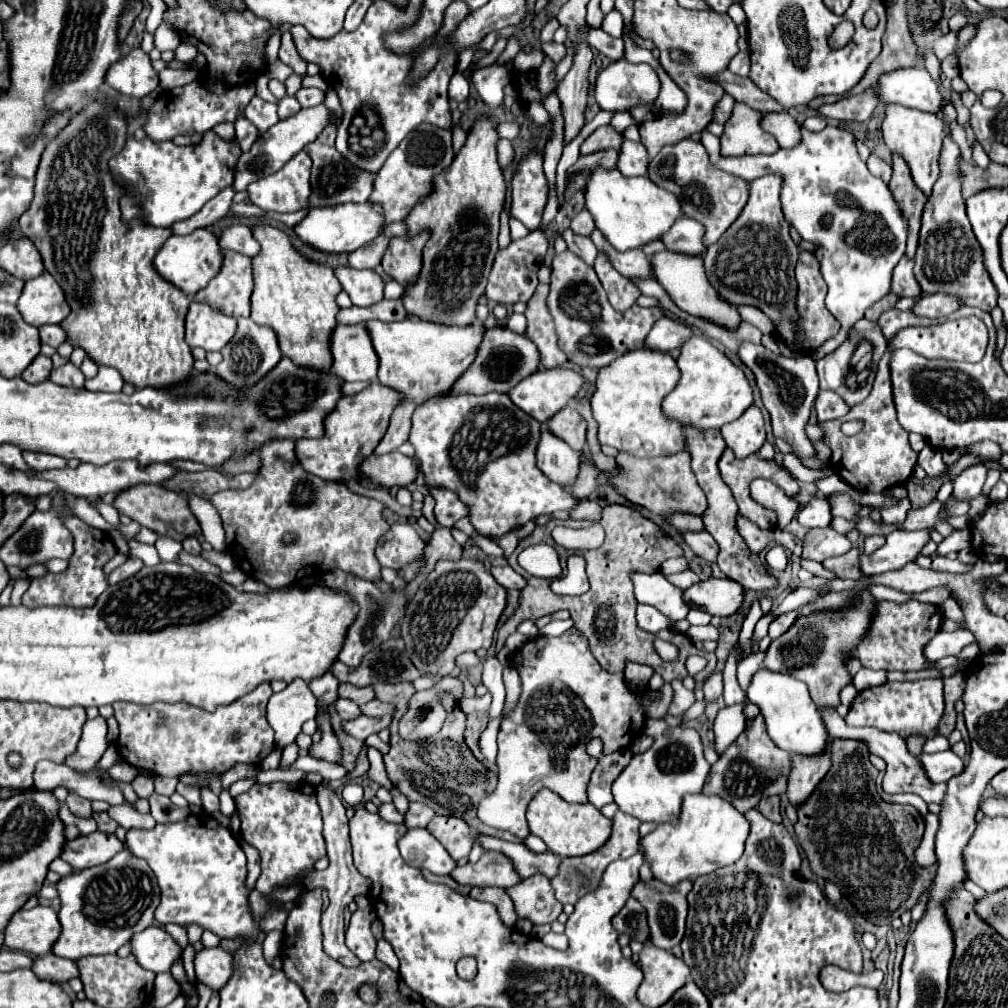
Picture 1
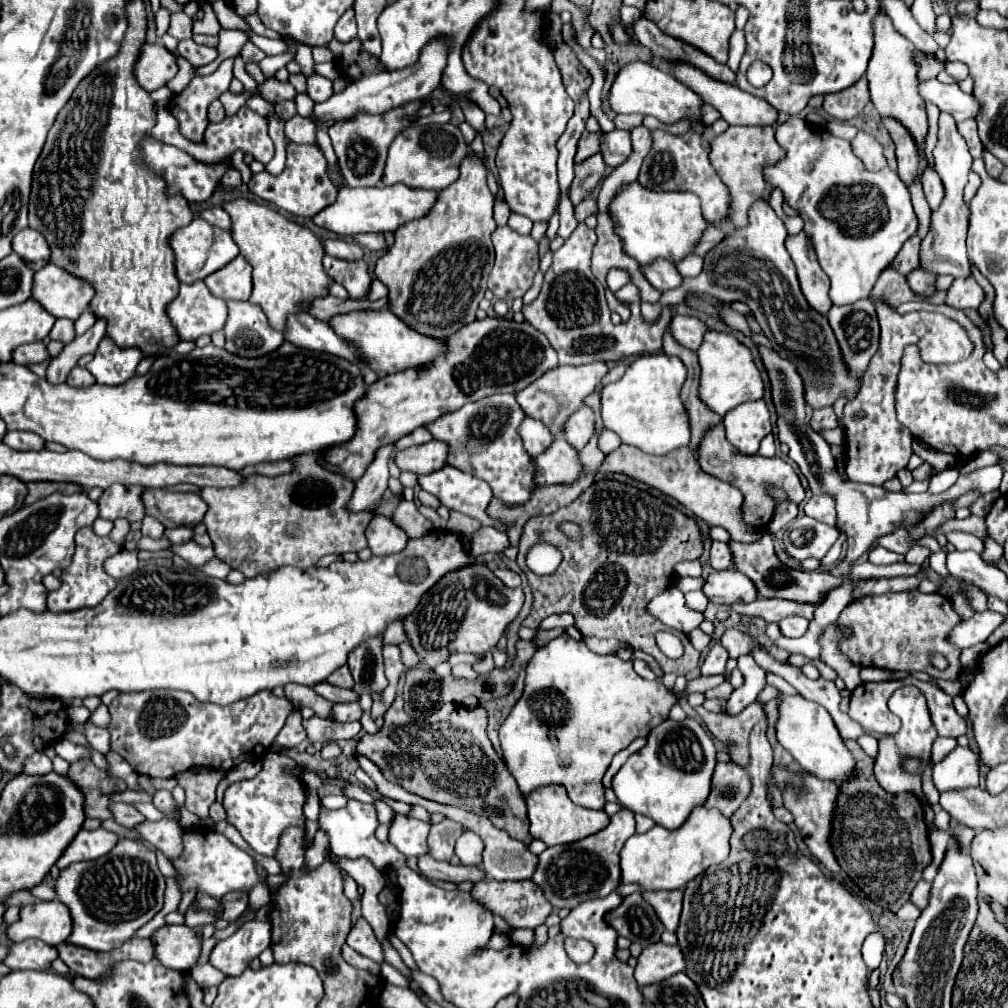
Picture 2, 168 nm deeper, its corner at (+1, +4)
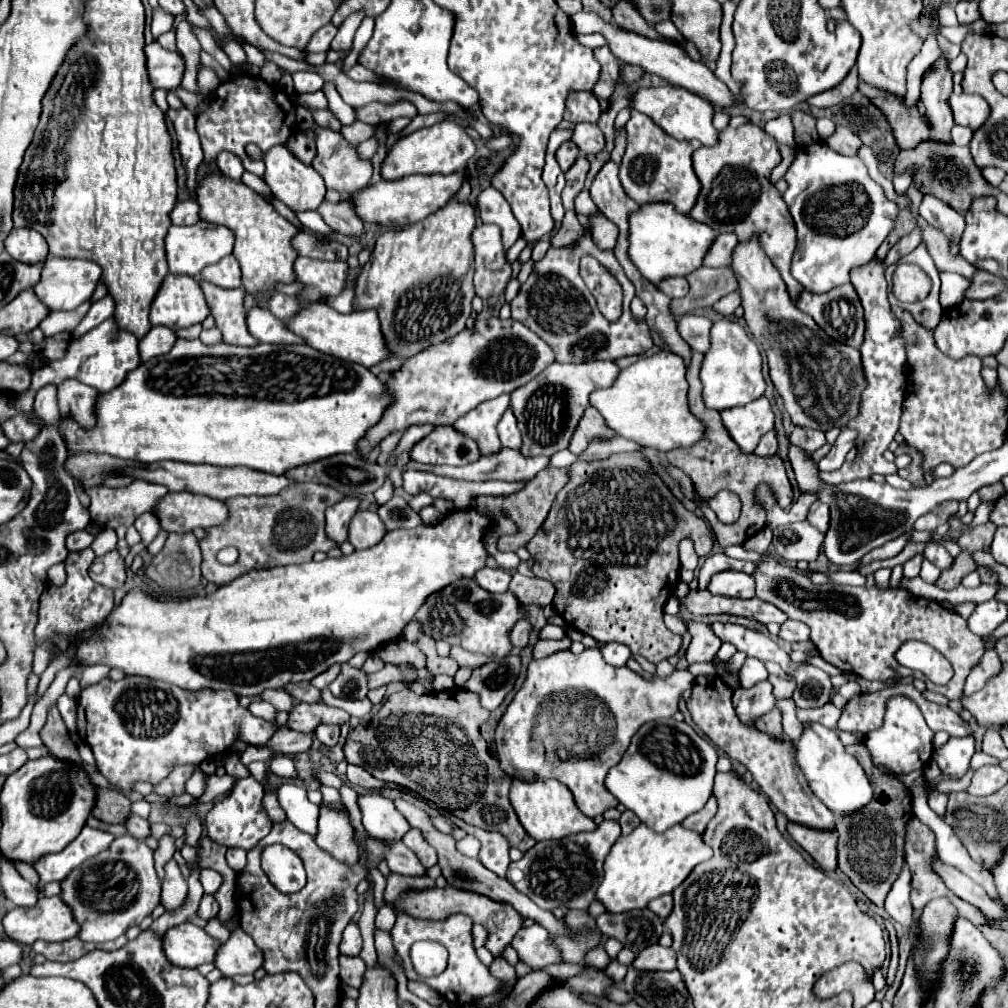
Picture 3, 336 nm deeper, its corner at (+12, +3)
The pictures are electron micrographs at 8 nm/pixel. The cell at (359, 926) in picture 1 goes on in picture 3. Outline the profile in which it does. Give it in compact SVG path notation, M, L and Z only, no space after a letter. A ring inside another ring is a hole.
M351 921L351 923L345 927L345 931L343 931L343 939L341 939L339 949L341 949L343 955L355 957L355 955L361 953L361 943L363 943L363 941L361 941L359 927L357 927L355 921Z

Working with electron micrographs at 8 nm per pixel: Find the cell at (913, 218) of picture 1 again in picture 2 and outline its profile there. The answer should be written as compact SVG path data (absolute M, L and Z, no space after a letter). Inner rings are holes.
M884 116L882 122L896 144L898 176L908 186L916 174L916 168L918 168L918 146L914 142L914 138L910 136L910 132L900 122L896 122L894 118L888 118L888 116Z

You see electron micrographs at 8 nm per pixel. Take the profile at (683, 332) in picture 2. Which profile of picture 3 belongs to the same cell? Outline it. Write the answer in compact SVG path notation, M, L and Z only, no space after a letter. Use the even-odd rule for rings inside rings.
M687 313L687 315L679 317L677 331L693 351L705 353L709 349L709 329L711 329L711 325L713 323L707 317Z

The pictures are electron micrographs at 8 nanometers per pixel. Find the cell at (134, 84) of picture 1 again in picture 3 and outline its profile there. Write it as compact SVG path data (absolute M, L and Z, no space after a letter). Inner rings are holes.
M157 41L145 45L147 75L155 89L175 89L181 83L185 61L179 53L165 51Z

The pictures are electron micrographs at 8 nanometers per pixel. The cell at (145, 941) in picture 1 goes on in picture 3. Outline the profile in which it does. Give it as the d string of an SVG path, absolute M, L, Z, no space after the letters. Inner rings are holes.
M187 921L163 935L165 957L177 967L199 967L201 963L213 963L217 947L219 941Z

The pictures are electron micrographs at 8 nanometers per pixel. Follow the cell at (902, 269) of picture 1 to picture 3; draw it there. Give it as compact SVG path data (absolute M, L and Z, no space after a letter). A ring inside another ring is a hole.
M913 229L909 235L901 237L901 239L891 247L891 251L889 251L889 255L887 255L885 263L887 263L887 265L897 263L903 255L911 253L919 243L921 243L921 231L919 231L919 229Z

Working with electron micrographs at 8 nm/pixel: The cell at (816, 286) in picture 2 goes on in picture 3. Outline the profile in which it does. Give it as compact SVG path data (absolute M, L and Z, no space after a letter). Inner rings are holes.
M745 123L723 129L719 133L719 143L713 147L701 147L693 153L693 167L703 189L689 215L701 223L707 223L717 233L735 233L739 241L759 233L763 249L779 269L791 299L797 299L797 295L803 291L803 285L797 283L789 271L793 251L797 249L797 233L783 197L769 183L769 173L779 163L779 145L761 127Z

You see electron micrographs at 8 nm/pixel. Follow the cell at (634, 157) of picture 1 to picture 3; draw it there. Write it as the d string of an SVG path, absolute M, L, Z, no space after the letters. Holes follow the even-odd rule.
M577 123L573 131L573 141L585 155L595 155L605 149L605 135L595 123Z

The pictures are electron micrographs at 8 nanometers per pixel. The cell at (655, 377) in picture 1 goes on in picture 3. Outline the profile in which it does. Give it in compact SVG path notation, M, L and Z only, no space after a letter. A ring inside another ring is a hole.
M659 351L623 369L611 387L593 391L589 403L601 411L607 427L641 447L669 451L703 439L703 425L689 413L683 359L669 351Z

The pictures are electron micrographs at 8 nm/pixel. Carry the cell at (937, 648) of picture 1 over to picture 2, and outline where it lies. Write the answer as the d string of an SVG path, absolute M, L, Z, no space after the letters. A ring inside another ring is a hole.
M992 610L976 612L970 620L962 620L956 630L952 630L952 642L960 648L970 648L978 642L984 642L1000 624L1004 622L1004 616Z

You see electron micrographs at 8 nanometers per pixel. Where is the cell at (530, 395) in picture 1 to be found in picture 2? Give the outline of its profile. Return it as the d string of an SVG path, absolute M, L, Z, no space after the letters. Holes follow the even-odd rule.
M592 362L588 366L556 366L554 370L548 370L542 378L532 382L532 386L520 390L516 394L516 400L526 416L540 420L546 428L552 430L554 438L558 438L560 432L564 432L564 424L568 422L568 418L582 408L584 398L596 390L596 386L606 374L606 362Z

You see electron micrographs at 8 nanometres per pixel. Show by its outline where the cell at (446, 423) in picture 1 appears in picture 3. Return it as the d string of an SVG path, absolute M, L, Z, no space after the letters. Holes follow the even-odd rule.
M509 395L489 399L477 405L473 411L465 413L451 427L461 431L463 435L469 435L469 439L475 439L479 445L481 457L495 455L501 449L501 441L497 435L497 423L501 415L507 411L507 407L509 407Z

